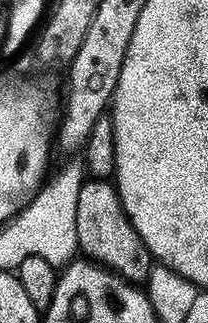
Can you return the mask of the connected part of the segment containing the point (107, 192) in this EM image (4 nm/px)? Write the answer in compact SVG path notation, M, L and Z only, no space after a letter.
M90 178L79 189L76 206L77 245L80 254L94 263L122 275L131 283L144 284L151 268L151 256L147 245L135 233L131 221L121 204L121 197L112 182Z

